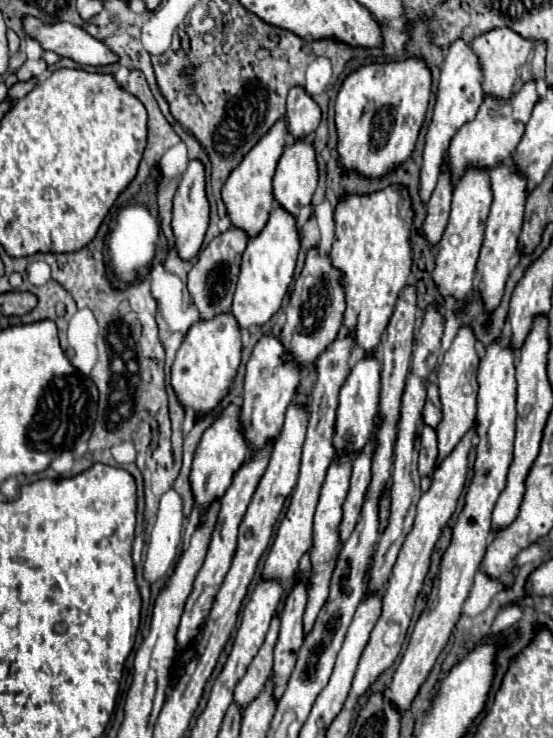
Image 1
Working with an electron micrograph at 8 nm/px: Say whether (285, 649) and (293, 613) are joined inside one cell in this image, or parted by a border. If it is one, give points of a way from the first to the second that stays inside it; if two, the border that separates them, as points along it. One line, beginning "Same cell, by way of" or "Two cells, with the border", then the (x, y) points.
Same cell, by way of (288, 631)

